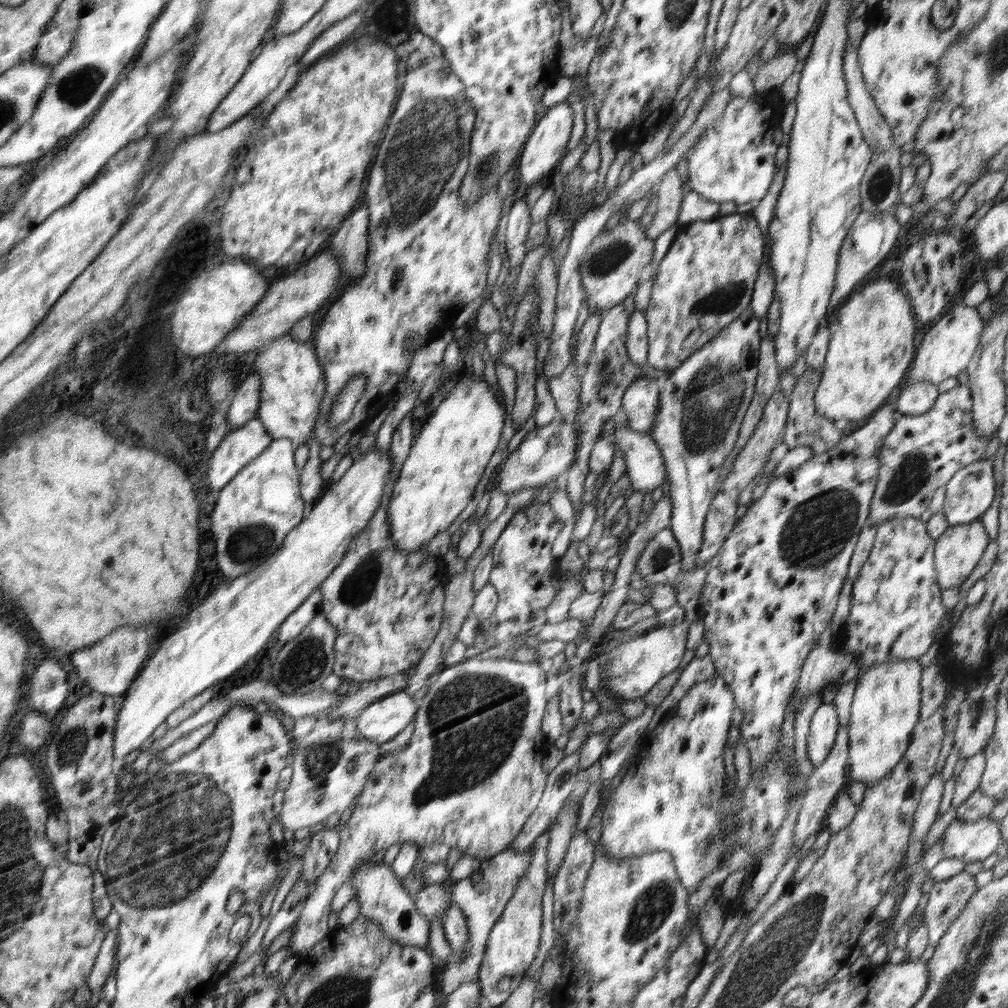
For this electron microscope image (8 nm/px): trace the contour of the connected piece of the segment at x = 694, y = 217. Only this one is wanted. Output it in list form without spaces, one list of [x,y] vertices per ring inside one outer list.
[[[694,191],[685,192],[678,210],[677,224],[687,226],[691,223],[703,222],[720,215],[717,202],[708,200],[705,196]]]

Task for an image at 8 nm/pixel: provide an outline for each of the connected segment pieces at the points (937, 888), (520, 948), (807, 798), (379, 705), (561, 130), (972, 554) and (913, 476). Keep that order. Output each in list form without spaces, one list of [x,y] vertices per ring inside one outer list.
[[[967,871],[934,883],[929,892],[925,917],[932,948],[940,942],[956,917],[960,916],[977,889],[975,877]]]
[[[549,828],[532,844],[533,855],[527,873],[520,879],[513,897],[508,901],[488,935],[486,952],[477,976],[481,996],[488,1001],[490,1007],[499,1007],[512,994],[512,991],[518,988],[539,950],[542,895],[548,880],[548,842],[550,842]]]
[[[840,725],[834,746],[830,749],[826,760],[822,761],[820,766],[817,766],[810,775],[806,783],[806,789],[804,789],[804,799],[802,800],[802,808],[798,813],[798,820],[794,827],[794,836],[792,839],[792,847],[790,847],[790,853],[784,860],[785,864],[790,858],[798,855],[801,850],[801,846],[806,842],[808,836],[815,836],[820,830],[825,827],[825,821],[827,818],[827,810],[833,804],[833,800],[836,798],[840,790],[846,787],[846,766],[849,766],[849,736],[848,725]]]
[[[404,690],[382,697],[357,717],[359,737],[378,745],[388,742],[415,719],[416,712],[413,696]]]
[[[564,101],[548,109],[542,109],[543,118],[535,124],[535,128],[528,138],[527,144],[523,147],[521,155],[516,164],[518,165],[517,184],[522,183],[532,186],[543,181],[550,170],[556,166],[556,162],[566,155],[566,147],[570,140],[573,127],[573,110],[568,102]]]
[[[980,520],[953,527],[949,526],[936,538],[933,560],[940,590],[945,591],[953,587],[960,587],[976,568],[988,543],[986,529]]]
[[[956,385],[947,392],[941,393],[935,403],[924,414],[903,414],[898,423],[884,437],[877,485],[873,492],[869,508],[868,525],[876,528],[891,518],[920,517],[928,505],[937,488],[944,486],[953,476],[965,466],[982,460],[989,438],[979,435],[973,425],[973,400],[970,387]]]

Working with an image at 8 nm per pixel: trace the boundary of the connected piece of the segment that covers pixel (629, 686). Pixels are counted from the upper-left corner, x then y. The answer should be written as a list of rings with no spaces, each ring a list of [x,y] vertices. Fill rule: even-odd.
[[[683,621],[676,626],[655,628],[642,636],[624,636],[618,640],[606,636],[597,647],[599,659],[602,658],[602,654],[612,652],[611,663],[603,663],[600,667],[604,689],[608,689],[612,695],[624,701],[642,699],[660,678],[680,666],[682,657],[687,651],[686,641],[690,625],[687,621]]]

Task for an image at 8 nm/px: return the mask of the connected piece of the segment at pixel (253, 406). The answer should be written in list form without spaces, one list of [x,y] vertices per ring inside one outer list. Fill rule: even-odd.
[[[248,374],[246,380],[238,387],[236,396],[227,410],[227,425],[230,431],[244,427],[259,414],[262,398],[262,380],[259,374]]]

